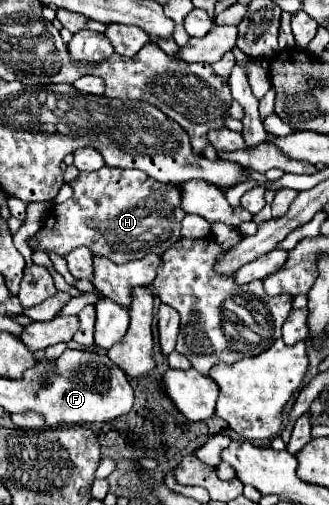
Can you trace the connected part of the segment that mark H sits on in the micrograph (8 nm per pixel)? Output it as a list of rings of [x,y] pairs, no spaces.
[[[102,167],[92,173],[80,173],[78,179],[74,179],[70,185],[74,189],[74,195],[66,203],[54,205],[42,229],[28,239],[32,251],[56,253],[64,257],[64,253],[70,253],[72,249],[84,245],[94,255],[108,257],[114,263],[128,263],[134,259],[144,259],[150,253],[162,255],[172,243],[180,239],[180,221],[184,219],[184,211],[180,209],[180,191],[176,189],[176,185],[152,181],[152,177],[148,177],[144,171],[112,167]]]

